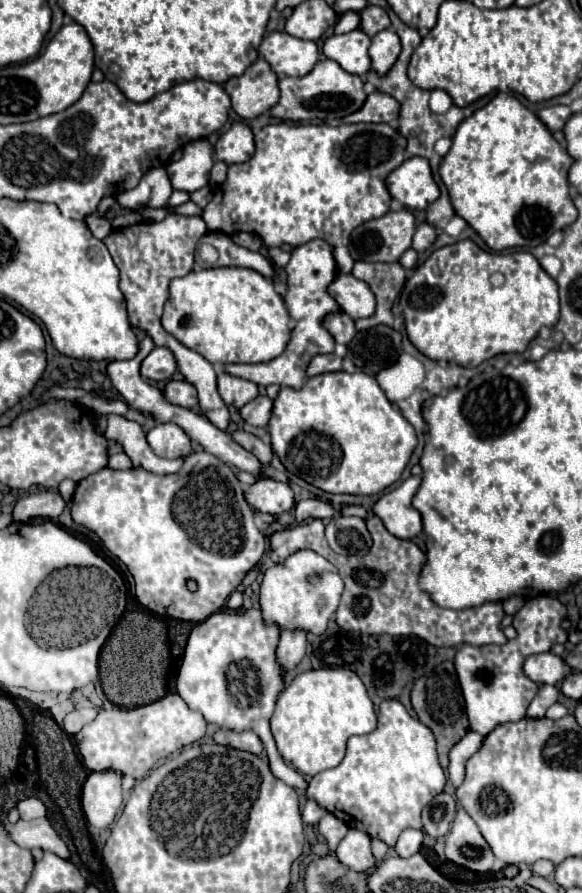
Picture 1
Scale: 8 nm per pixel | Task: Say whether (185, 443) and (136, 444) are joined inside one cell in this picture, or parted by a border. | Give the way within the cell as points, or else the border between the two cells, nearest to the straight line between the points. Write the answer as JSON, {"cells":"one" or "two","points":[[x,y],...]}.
{"cells":"two","points":[[146,430],[147,442],[149,443],[151,450],[153,450],[153,452],[157,454],[157,456],[166,459],[184,459]]}

